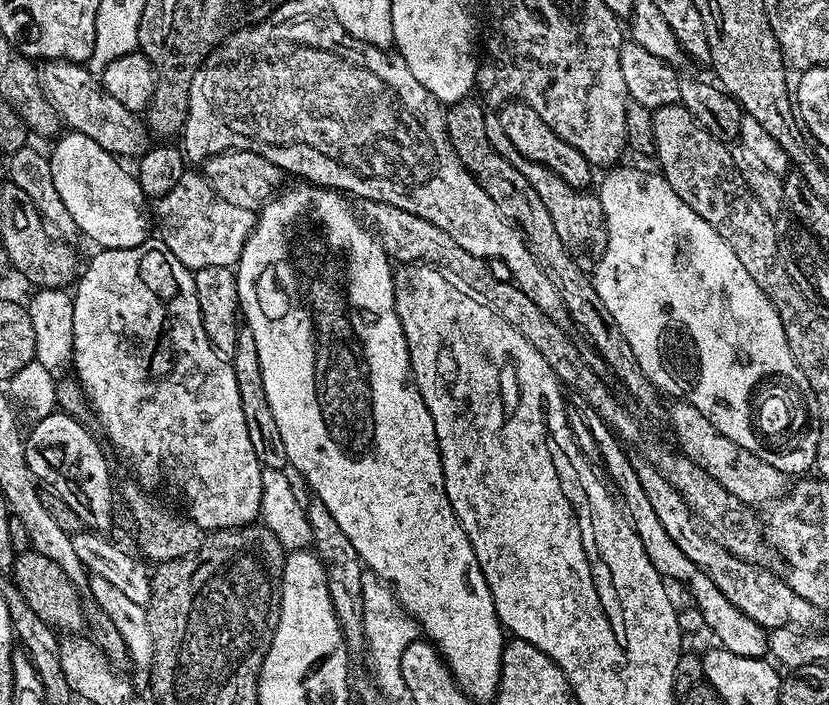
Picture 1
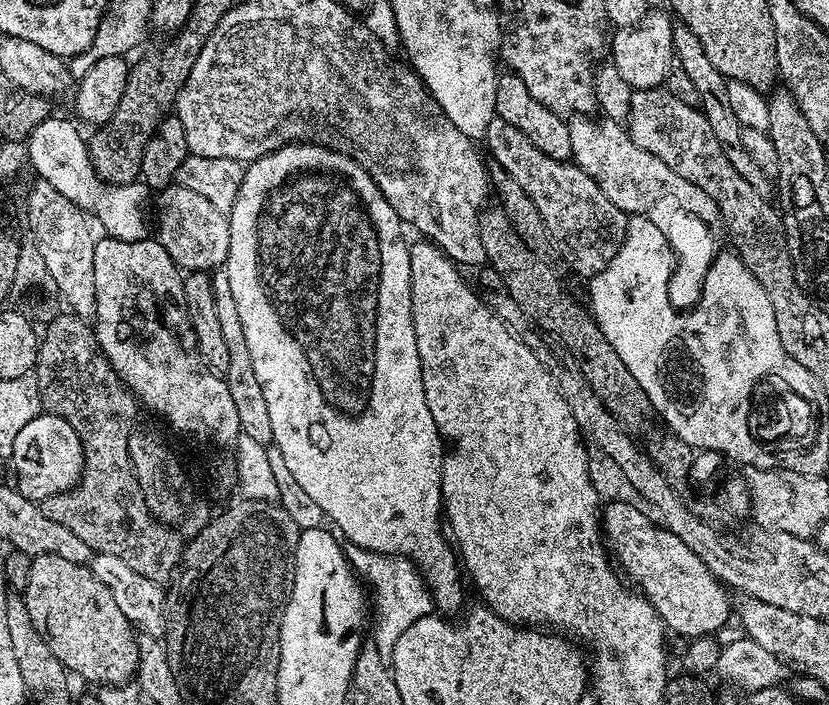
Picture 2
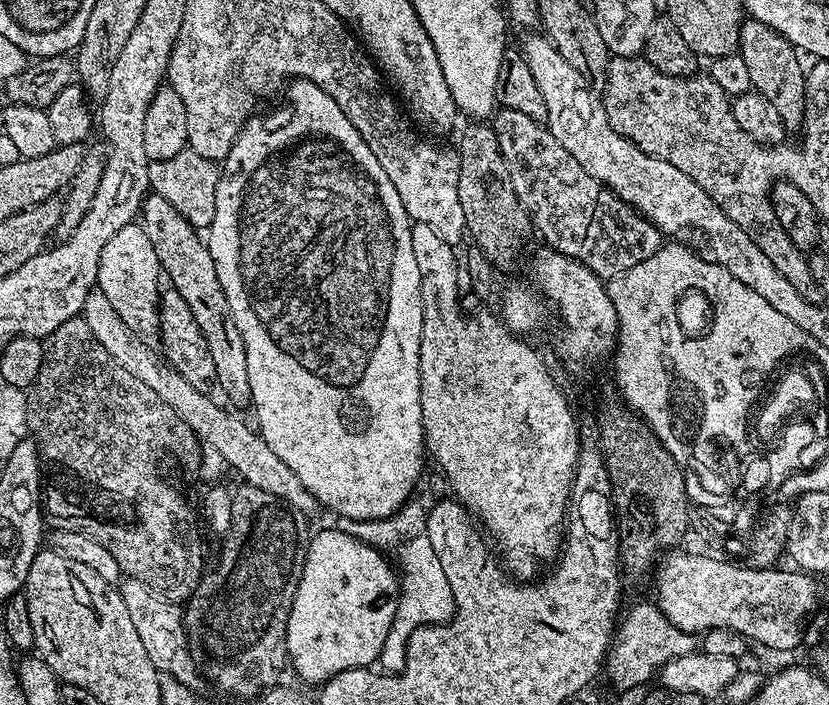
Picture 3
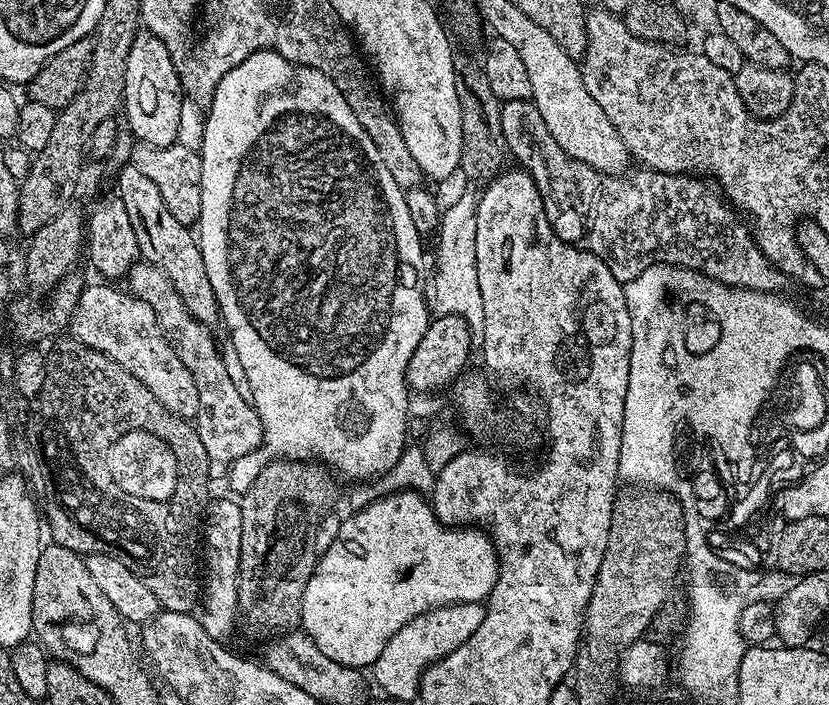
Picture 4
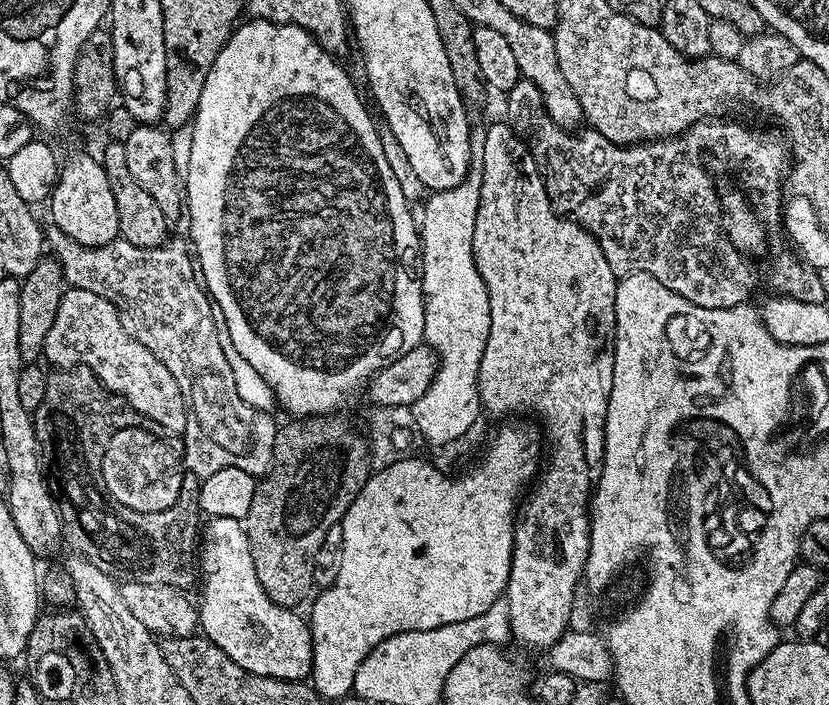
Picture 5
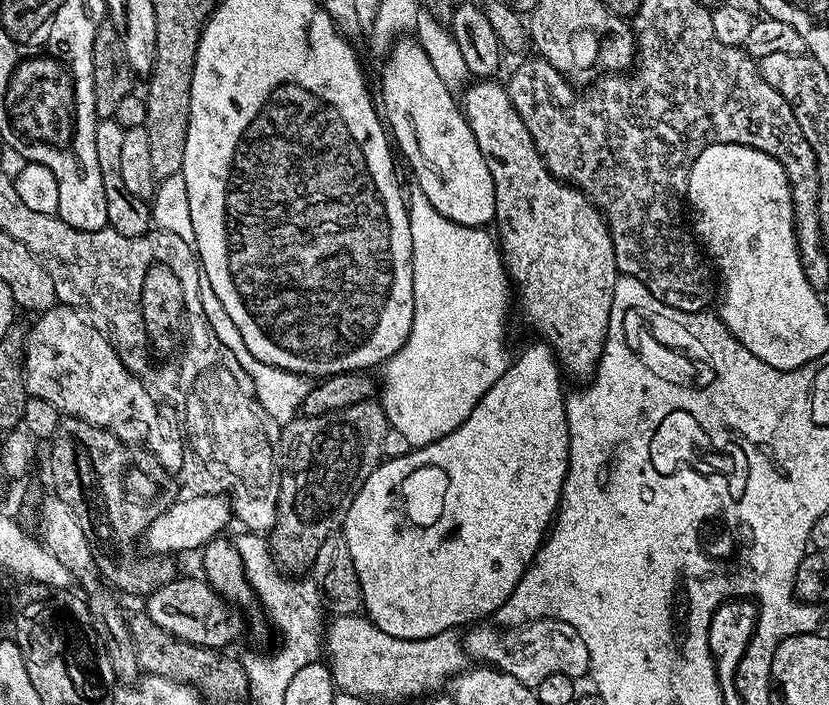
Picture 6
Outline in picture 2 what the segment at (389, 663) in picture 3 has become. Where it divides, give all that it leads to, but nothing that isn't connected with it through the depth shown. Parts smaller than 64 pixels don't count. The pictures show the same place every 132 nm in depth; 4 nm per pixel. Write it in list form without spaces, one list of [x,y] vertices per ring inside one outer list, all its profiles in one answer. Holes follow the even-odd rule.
[[[353,547],[351,551],[350,563],[357,577],[370,589],[370,596],[374,601],[374,639],[377,642],[378,653],[384,658],[390,658],[403,632],[411,624],[418,622],[418,618],[433,615],[432,591],[425,584],[416,563],[405,556],[387,556],[369,548]]]

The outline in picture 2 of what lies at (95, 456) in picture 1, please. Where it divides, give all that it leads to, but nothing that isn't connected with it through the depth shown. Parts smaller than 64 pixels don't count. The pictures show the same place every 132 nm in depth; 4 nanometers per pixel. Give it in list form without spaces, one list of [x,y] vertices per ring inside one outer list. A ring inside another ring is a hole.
[[[41,414],[19,431],[14,438],[10,465],[16,471],[15,487],[28,500],[36,500],[36,484],[41,497],[53,496],[56,492],[66,492],[80,480],[84,469],[84,447],[70,422],[57,416]]]

